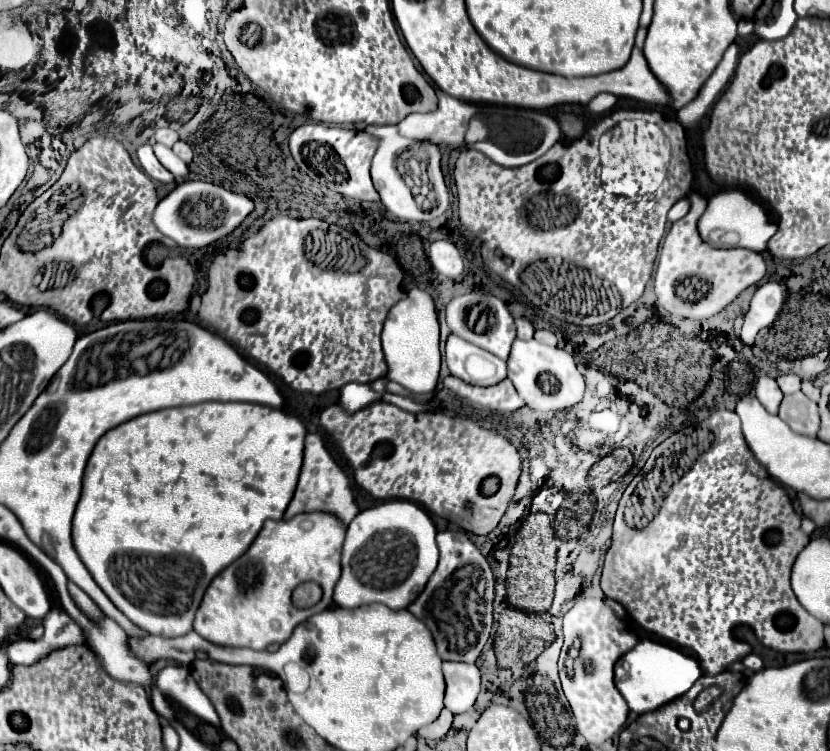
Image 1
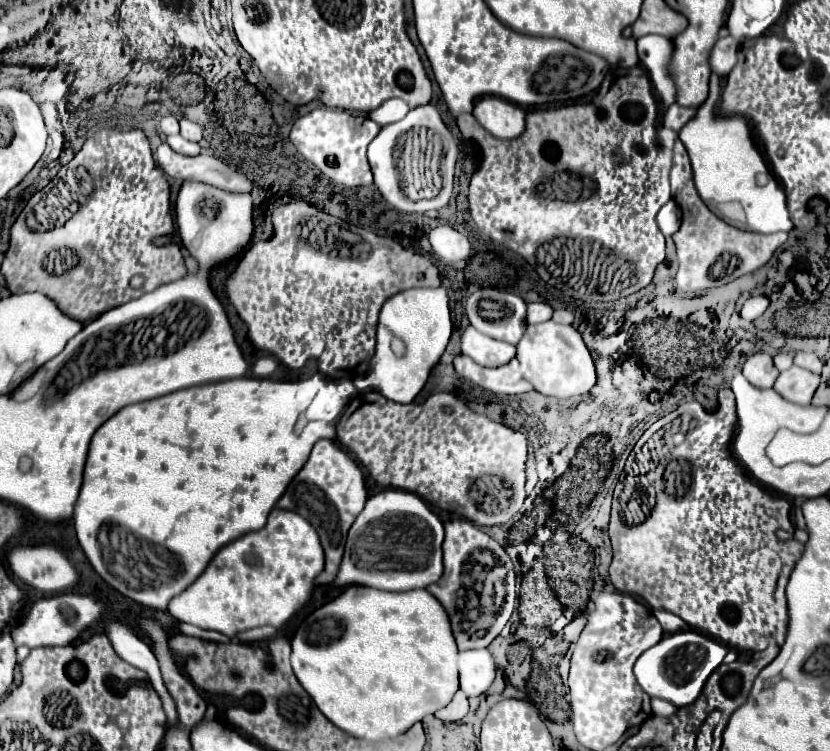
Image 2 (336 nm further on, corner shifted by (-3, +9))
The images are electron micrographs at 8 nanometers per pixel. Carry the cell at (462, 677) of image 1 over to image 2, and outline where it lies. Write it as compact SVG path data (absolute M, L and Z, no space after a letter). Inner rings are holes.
M487 649L459 653L459 681L467 697L481 695L495 679L495 661Z

